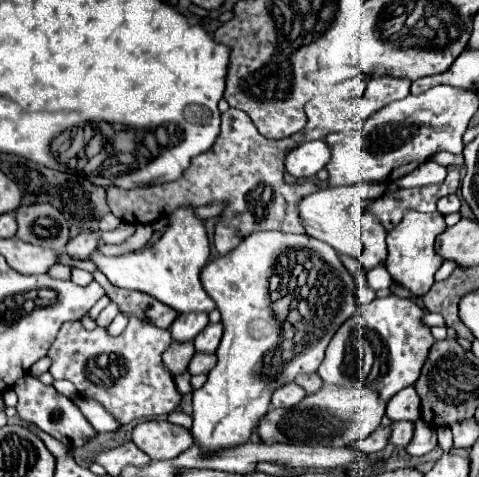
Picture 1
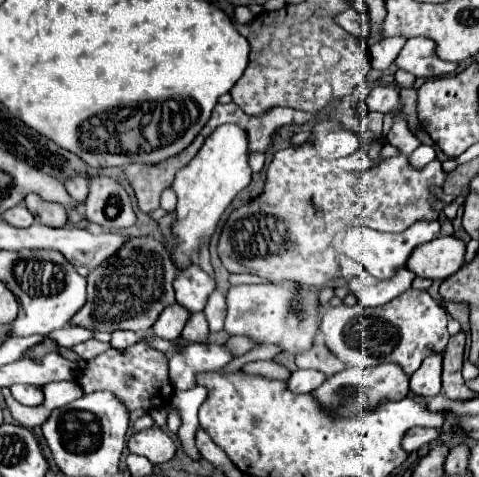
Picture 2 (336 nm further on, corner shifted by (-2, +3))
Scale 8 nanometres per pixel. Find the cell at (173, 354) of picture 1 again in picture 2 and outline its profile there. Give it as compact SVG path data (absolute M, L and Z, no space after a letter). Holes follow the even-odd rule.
M172 303L172 305L168 305L168 307L160 313L158 321L152 325L152 331L154 331L156 337L168 339L168 341L176 341L176 339L180 337L182 329L184 329L188 317L190 317L190 313L188 313L182 305Z

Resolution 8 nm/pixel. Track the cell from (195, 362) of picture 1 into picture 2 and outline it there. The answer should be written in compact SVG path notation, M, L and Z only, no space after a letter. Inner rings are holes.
M202 311L192 313L184 325L182 339L190 341L190 343L202 343L202 341L206 341L206 337L208 337L208 323L206 323L204 313Z

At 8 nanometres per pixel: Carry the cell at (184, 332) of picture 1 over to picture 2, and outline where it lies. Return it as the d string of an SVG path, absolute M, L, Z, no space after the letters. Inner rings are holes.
M196 263L182 269L174 279L174 291L176 301L184 305L190 313L202 311L206 305L208 295L216 289L214 279Z

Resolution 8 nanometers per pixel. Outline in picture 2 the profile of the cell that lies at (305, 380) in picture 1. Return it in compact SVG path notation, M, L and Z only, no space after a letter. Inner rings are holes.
M312 345L308 351L298 353L296 365L298 369L318 369L328 377L346 369L346 363L342 363L326 345Z

